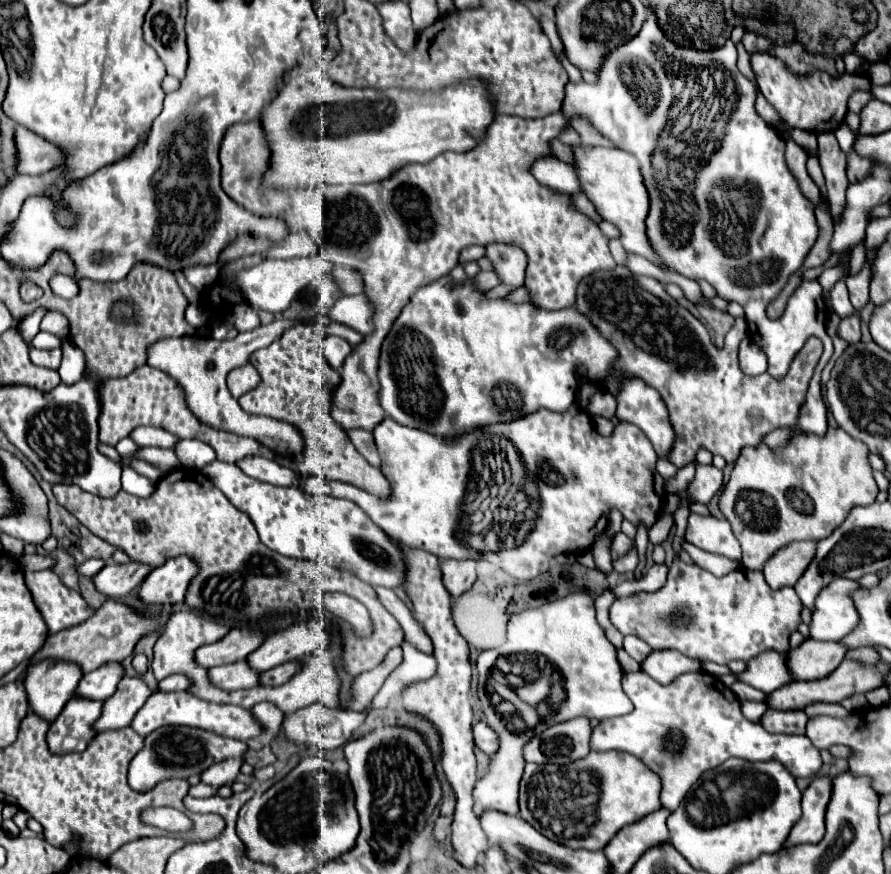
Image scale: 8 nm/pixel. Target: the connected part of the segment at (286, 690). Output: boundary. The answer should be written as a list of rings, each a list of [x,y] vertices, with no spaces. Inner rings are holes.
[[[314,652],[314,654],[308,654],[306,658],[302,656],[304,660],[304,672],[300,672],[300,676],[292,676],[292,680],[288,684],[282,684],[282,686],[276,686],[276,688],[250,688],[246,690],[244,694],[244,706],[246,708],[252,708],[256,702],[262,702],[262,700],[268,700],[268,702],[274,702],[284,714],[288,712],[296,712],[304,706],[310,706],[314,702],[320,702],[328,708],[336,708],[338,706],[338,690],[340,690],[340,678],[338,678],[338,672],[336,672],[336,666],[332,664],[332,660],[328,656],[322,656],[320,652]]]

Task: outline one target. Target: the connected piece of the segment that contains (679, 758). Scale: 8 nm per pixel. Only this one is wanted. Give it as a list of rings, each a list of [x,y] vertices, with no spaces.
[[[632,672],[624,674],[622,688],[628,688],[628,698],[634,702],[634,710],[620,718],[608,718],[602,720],[592,730],[590,748],[592,750],[624,750],[636,758],[640,758],[652,772],[656,772],[662,780],[660,790],[660,802],[662,808],[668,808],[670,812],[676,810],[676,806],[682,802],[686,792],[692,788],[692,784],[700,778],[702,772],[716,768],[728,758],[744,758],[750,762],[758,760],[776,760],[780,762],[794,778],[812,778],[818,774],[822,760],[818,748],[808,740],[808,736],[788,736],[788,734],[770,734],[766,732],[758,722],[750,722],[740,712],[740,702],[736,694],[720,682],[720,678],[708,674],[708,672],[690,672],[678,676],[672,684],[658,684],[648,674]]]

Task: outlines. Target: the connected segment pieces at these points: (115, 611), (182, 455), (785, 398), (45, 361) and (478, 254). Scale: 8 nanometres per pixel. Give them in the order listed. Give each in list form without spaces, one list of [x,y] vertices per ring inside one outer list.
[[[110,598],[84,624],[72,626],[72,628],[62,630],[62,632],[56,632],[56,634],[50,634],[48,640],[46,640],[46,644],[44,644],[44,648],[30,660],[28,668],[34,666],[34,664],[38,664],[38,662],[42,662],[42,660],[46,660],[46,658],[52,658],[52,660],[72,662],[72,664],[80,666],[82,674],[88,674],[88,672],[96,670],[102,664],[122,662],[124,658],[128,658],[132,654],[136,642],[144,634],[148,634],[152,630],[156,630],[158,626],[162,626],[166,620],[168,620],[168,616],[160,616],[156,620],[146,618],[146,616],[140,616],[134,610],[130,610],[126,604]]]
[[[192,440],[192,444],[196,444],[196,448],[174,448],[174,452],[176,452],[182,466],[200,470],[200,468],[204,468],[206,464],[210,464],[216,458],[214,450],[206,442]]]
[[[616,266],[614,270],[600,270],[600,272],[594,272],[594,274],[586,276],[586,278],[580,282],[580,286],[578,286],[576,308],[578,308],[580,312],[584,312],[584,316],[588,316],[588,318],[592,320],[592,324],[596,324],[596,328],[600,330],[600,334],[606,336],[606,338],[618,348],[618,354],[620,354],[620,356],[618,356],[618,362],[620,362],[620,366],[622,366],[628,374],[642,378],[646,384],[650,384],[652,388],[656,388],[656,390],[662,394],[662,398],[664,398],[664,402],[666,402],[666,406],[668,406],[668,410],[670,410],[672,426],[674,426],[674,430],[676,430],[676,442],[674,442],[672,452],[668,454],[668,460],[670,460],[672,464],[676,464],[678,468],[682,468],[684,464],[688,464],[688,462],[696,456],[698,446],[708,448],[712,454],[722,456],[726,462],[734,462],[744,446],[758,446],[760,440],[762,440],[768,432],[774,432],[776,428],[795,425],[798,416],[800,416],[800,408],[802,404],[804,404],[804,396],[806,396],[806,392],[808,392],[808,384],[810,384],[814,366],[818,364],[818,358],[820,358],[820,354],[822,354],[822,344],[820,344],[820,340],[818,340],[818,338],[810,338],[810,340],[804,344],[804,348],[794,356],[794,360],[792,360],[792,364],[790,364],[790,370],[788,370],[788,374],[784,376],[784,380],[772,380],[772,376],[768,376],[766,372],[760,374],[760,376],[746,376],[746,374],[740,370],[740,366],[738,366],[738,328],[742,326],[742,318],[736,318],[734,328],[728,332],[728,336],[726,336],[726,346],[724,346],[724,348],[718,348],[718,346],[708,338],[708,330],[704,328],[704,324],[702,324],[700,320],[696,320],[684,306],[680,306],[680,304],[666,292],[666,288],[664,288],[662,282],[658,282],[656,278],[650,278],[650,276],[636,276],[636,274],[632,274],[632,272],[630,272],[628,268],[624,268],[624,266]]]
[[[32,348],[30,350],[30,360],[36,366],[44,366],[44,368],[58,370],[60,360],[62,360],[62,350],[60,348],[54,348],[54,350],[36,350],[36,348]]]
[[[468,246],[460,252],[460,262],[468,262],[468,260],[478,260],[484,256],[484,248],[482,246]]]

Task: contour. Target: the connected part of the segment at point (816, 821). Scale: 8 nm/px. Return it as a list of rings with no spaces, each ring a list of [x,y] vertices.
[[[814,778],[802,792],[802,818],[792,826],[782,848],[794,848],[796,844],[816,844],[824,838],[824,812],[830,802],[832,780]]]

